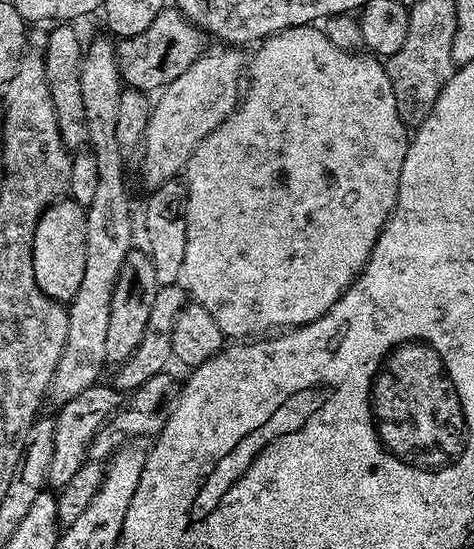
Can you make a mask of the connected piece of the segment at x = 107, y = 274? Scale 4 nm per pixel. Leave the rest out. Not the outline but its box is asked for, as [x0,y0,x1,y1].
[48,38,134,406]

